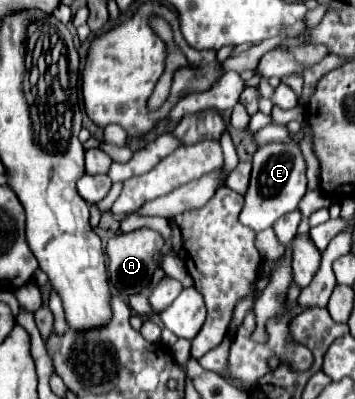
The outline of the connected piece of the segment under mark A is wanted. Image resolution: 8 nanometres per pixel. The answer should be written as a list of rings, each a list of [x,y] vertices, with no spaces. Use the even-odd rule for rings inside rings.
[[[139,228],[129,234],[117,234],[107,242],[107,258],[109,258],[109,280],[113,288],[121,296],[131,296],[143,292],[149,282],[153,272],[157,270],[159,256],[163,248],[163,236],[151,228]]]

